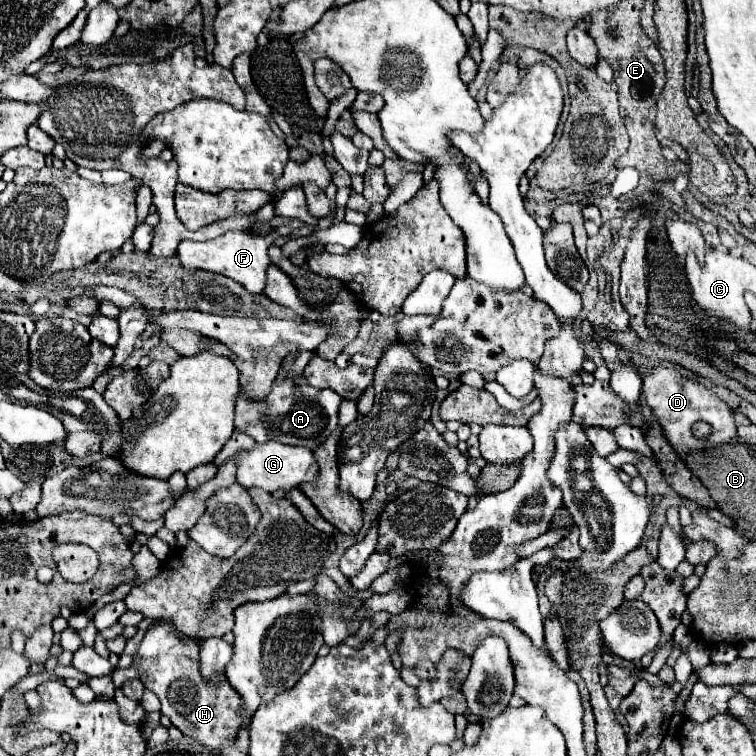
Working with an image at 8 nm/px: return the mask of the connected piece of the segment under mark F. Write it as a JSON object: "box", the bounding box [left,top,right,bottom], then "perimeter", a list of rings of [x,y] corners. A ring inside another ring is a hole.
{"box":[177,218,307,294],"perimeter":[[[293,218],[289,224],[283,224],[283,226],[275,228],[267,236],[253,236],[253,234],[247,234],[247,232],[241,232],[241,230],[233,230],[233,232],[227,232],[227,234],[215,238],[215,240],[209,240],[209,242],[189,242],[189,240],[185,240],[177,248],[177,256],[179,256],[181,264],[185,268],[189,268],[189,270],[219,272],[219,274],[225,274],[227,278],[239,282],[247,292],[263,294],[265,292],[265,284],[267,284],[265,272],[267,272],[267,268],[271,264],[271,260],[267,256],[269,246],[279,236],[287,236],[293,230],[299,230],[303,226],[307,226],[307,222],[303,222],[299,218]]]}

